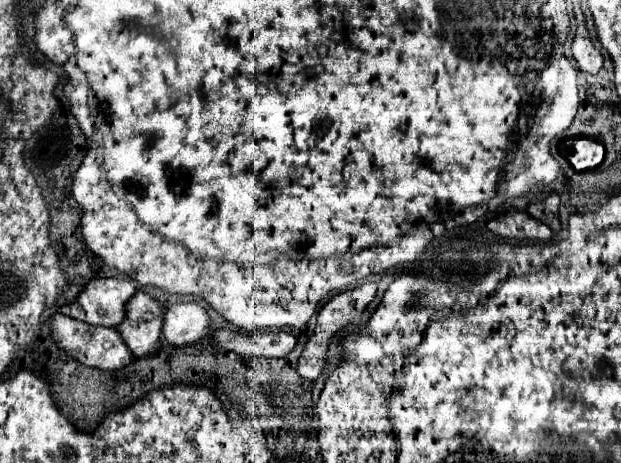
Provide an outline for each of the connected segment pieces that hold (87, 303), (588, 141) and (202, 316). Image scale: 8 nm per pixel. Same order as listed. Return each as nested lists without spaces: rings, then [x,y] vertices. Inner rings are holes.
[[[99,278],[83,286],[75,302],[61,306],[61,312],[97,326],[119,326],[125,318],[125,304],[137,292],[131,280]]]
[[[567,138],[559,146],[563,158],[571,162],[577,172],[597,168],[605,158],[605,148],[593,138]]]
[[[197,302],[173,304],[165,312],[163,334],[175,346],[195,344],[197,340],[209,336],[209,314]]]

